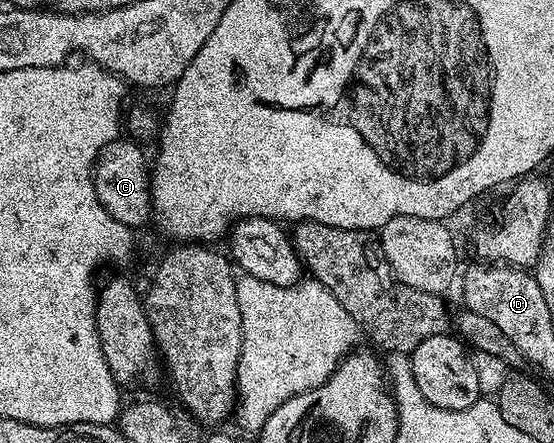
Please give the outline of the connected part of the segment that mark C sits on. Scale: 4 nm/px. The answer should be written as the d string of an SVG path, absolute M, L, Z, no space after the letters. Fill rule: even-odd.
M119 139L108 143L94 161L94 196L108 211L112 219L138 231L141 225L151 224L152 202L150 199L151 166L146 153L134 139ZM126 140L126 141L125 141Z

